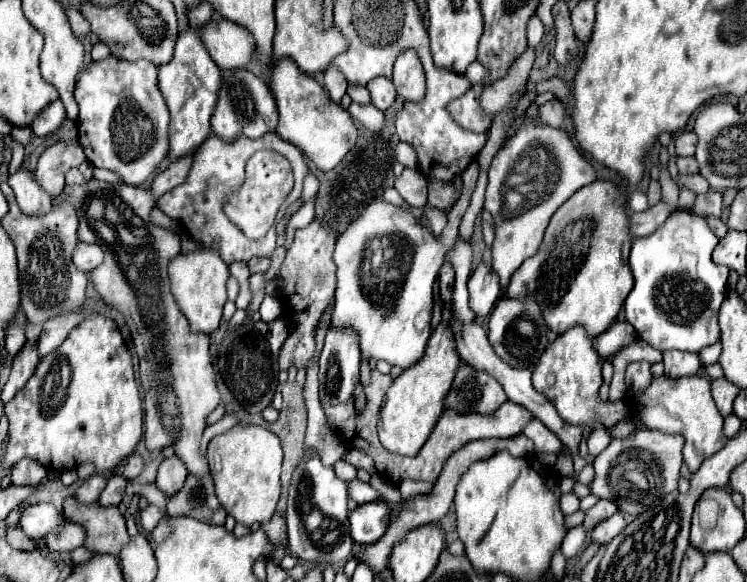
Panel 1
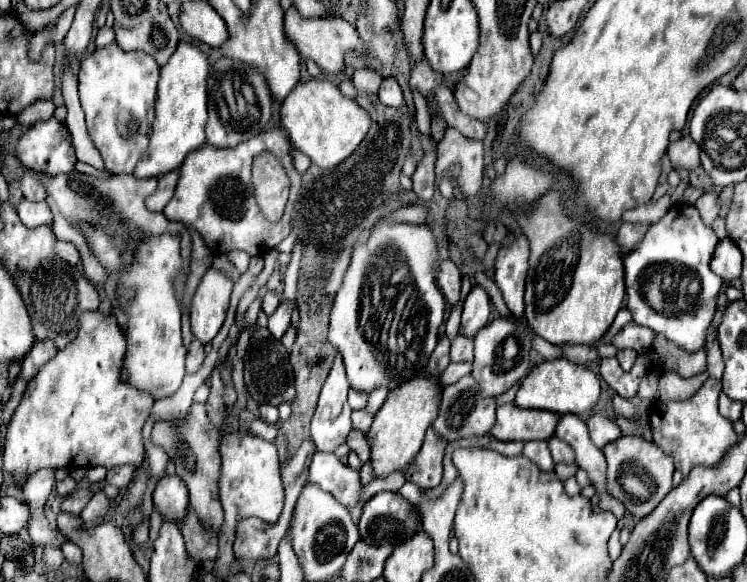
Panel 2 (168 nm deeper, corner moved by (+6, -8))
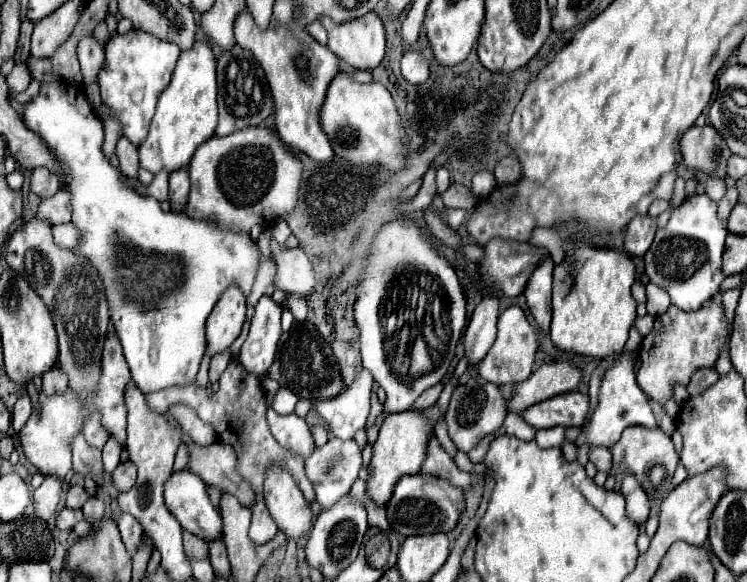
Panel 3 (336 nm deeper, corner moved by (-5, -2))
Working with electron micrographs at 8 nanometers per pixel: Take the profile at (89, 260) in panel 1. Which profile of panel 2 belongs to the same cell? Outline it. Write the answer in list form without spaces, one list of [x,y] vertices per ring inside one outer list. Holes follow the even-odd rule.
[[[56,240],[56,254],[58,254],[62,260],[66,260],[68,264],[72,264],[72,266],[80,264],[80,254],[78,254],[78,250],[76,250],[76,246],[74,246],[72,242]]]

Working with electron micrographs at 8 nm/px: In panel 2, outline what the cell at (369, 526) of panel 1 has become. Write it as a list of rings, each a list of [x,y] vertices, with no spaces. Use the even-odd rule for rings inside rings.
[[[380,492],[364,506],[360,518],[360,536],[372,544],[398,546],[420,532],[422,516],[398,492]]]

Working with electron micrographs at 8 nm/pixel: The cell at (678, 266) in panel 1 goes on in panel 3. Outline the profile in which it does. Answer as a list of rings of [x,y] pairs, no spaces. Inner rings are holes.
[[[707,194],[689,196],[673,208],[665,228],[657,230],[651,248],[645,252],[645,276],[651,284],[663,288],[671,304],[683,312],[703,308],[707,300],[719,294],[725,274],[721,270],[721,254],[727,236],[727,222],[717,218],[717,202]]]

